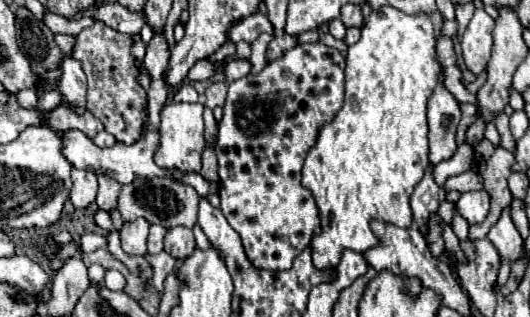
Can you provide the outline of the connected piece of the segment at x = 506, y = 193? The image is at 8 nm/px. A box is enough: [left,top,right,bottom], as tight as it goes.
[470,148,514,240]

